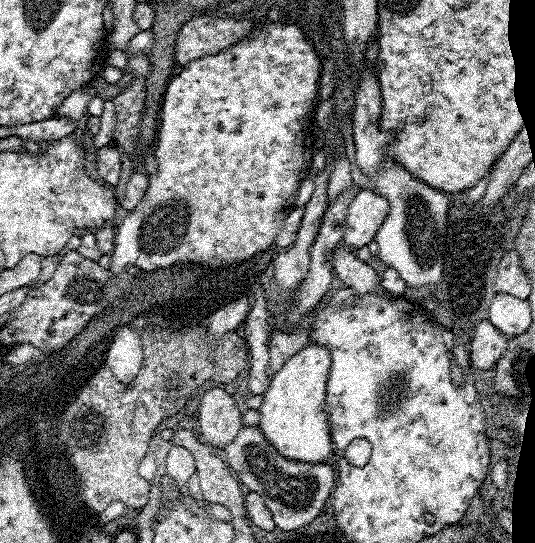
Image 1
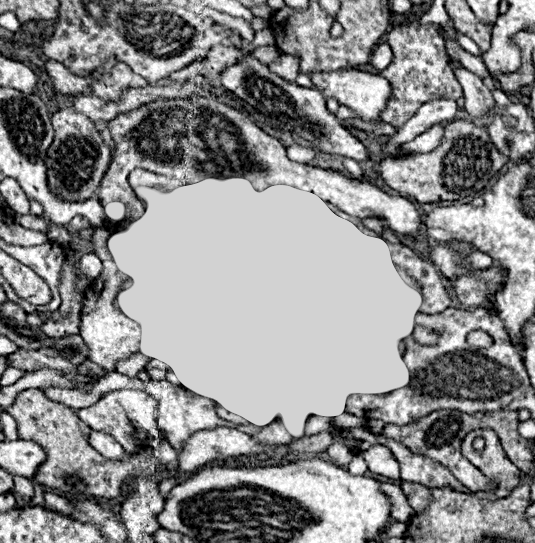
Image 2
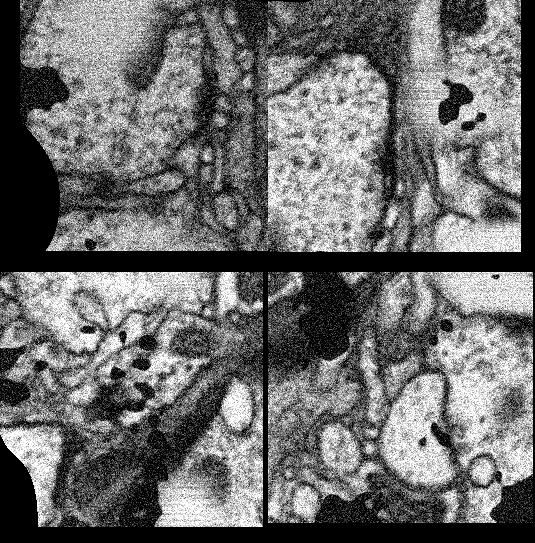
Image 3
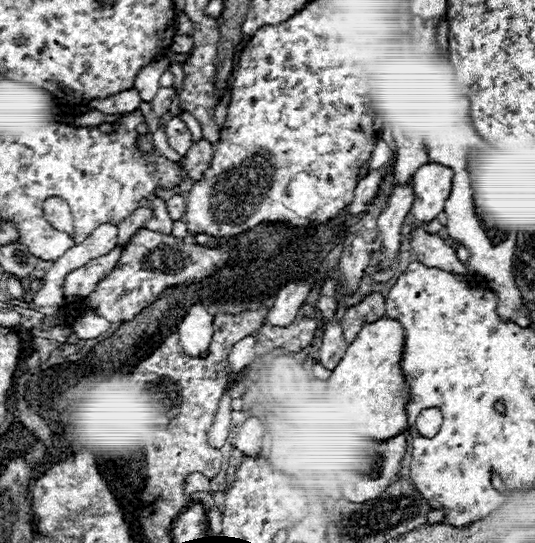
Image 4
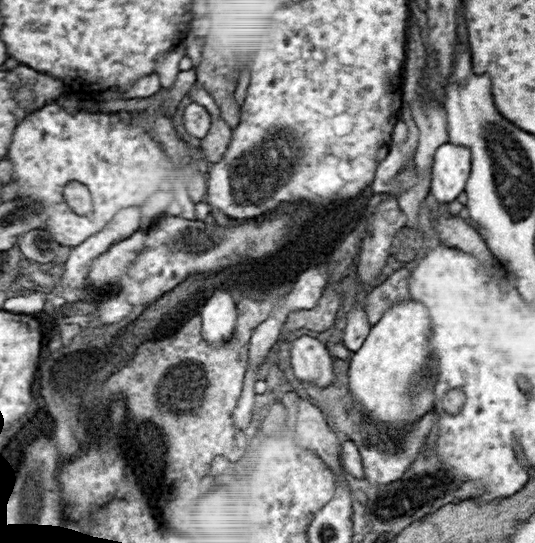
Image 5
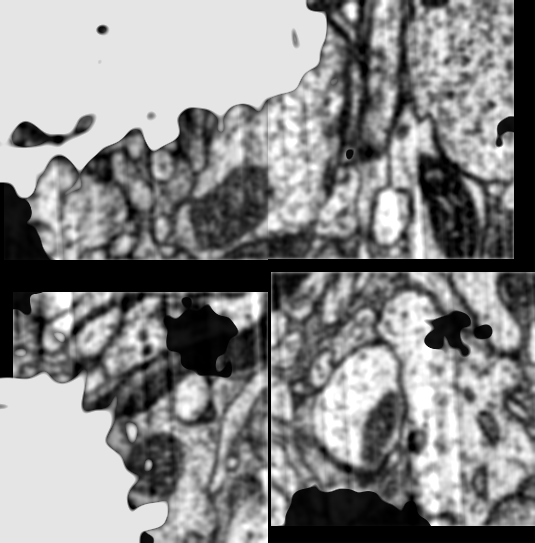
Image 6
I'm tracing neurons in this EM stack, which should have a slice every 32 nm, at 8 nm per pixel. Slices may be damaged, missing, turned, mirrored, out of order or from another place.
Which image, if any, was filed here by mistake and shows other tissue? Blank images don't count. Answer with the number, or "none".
2

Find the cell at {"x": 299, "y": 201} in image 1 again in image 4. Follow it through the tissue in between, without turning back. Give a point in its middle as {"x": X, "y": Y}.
{"x": 380, "y": 155}

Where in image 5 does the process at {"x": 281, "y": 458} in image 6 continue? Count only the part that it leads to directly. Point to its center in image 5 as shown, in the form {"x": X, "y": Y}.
{"x": 313, "y": 434}

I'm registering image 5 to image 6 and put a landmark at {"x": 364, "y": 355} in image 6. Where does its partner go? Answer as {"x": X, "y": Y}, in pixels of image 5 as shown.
{"x": 400, "y": 317}

